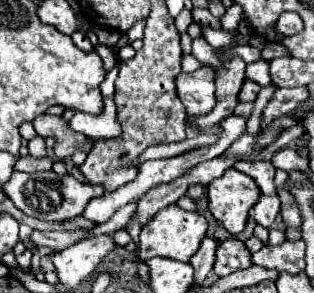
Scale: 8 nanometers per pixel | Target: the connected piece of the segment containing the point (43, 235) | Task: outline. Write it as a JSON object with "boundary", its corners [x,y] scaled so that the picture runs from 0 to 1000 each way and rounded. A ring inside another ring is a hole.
{"boundary":[[[236,782],[236,788],[108,788],[102,823],[115,836],[166,843],[172,857],[204,857],[210,843],[261,823],[293,782]]]}

